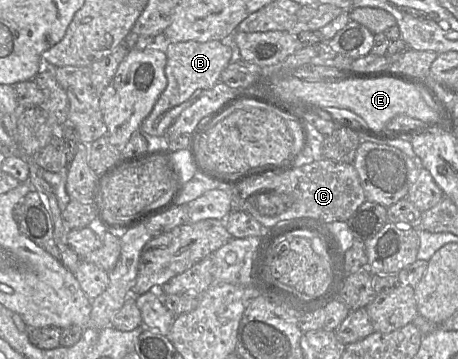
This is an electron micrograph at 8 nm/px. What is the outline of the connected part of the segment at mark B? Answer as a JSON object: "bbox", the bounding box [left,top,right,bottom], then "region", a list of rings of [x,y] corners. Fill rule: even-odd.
{"bbox":[139,41,232,144],"region":[[[187,41],[163,44],[167,62],[165,75],[167,86],[155,103],[151,113],[143,120],[139,131],[152,139],[152,144],[163,144],[164,135],[180,113],[192,105],[203,93],[213,88],[223,70],[229,65],[232,50],[220,41]]]}

